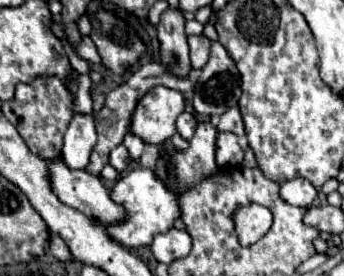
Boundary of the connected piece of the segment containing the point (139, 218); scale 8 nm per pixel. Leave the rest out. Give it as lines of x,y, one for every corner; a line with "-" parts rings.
132,169
126,175
122,175
112,191
110,197
114,203
122,205
126,211
124,221
120,223
102,223
100,219
92,219
94,225
100,225
106,229
106,233
118,241
124,247
144,247
150,245
150,241
154,239
156,233
164,233
172,227
172,223
178,219
178,201
174,197
174,193
170,193
162,181
158,181
154,177
154,171
150,169

